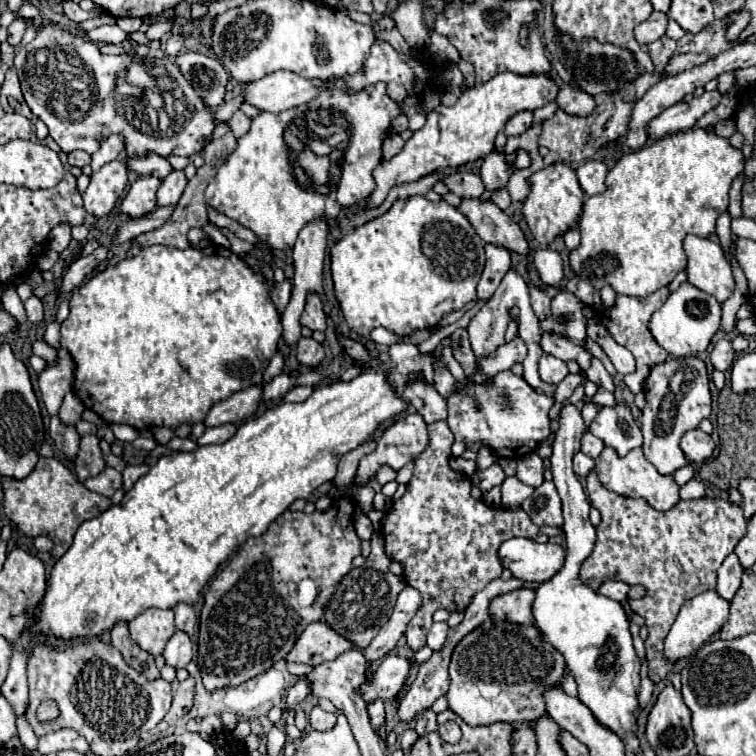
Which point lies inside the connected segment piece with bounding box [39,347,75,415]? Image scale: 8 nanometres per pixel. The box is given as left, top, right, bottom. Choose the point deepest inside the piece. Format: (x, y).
(55, 382)

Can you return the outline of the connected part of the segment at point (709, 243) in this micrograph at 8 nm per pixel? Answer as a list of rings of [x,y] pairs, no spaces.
[[[687,235],[683,239],[683,251],[687,255],[687,279],[697,289],[711,293],[719,303],[723,303],[735,289],[731,275],[731,265],[727,263],[719,243],[713,239],[703,239]]]

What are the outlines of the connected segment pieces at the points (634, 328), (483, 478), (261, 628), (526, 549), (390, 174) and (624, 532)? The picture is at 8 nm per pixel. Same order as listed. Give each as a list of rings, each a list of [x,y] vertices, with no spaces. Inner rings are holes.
[[[573,277],[571,281],[567,281],[567,289],[571,289],[571,293],[575,293],[585,305],[589,305],[589,307],[597,313],[597,317],[601,319],[601,323],[609,329],[609,333],[613,335],[613,339],[615,339],[619,345],[627,347],[627,349],[633,353],[633,357],[635,357],[635,361],[637,361],[637,369],[635,369],[635,373],[625,375],[625,385],[627,385],[633,393],[639,393],[639,391],[643,389],[643,383],[645,383],[647,375],[649,375],[649,369],[651,369],[655,363],[663,363],[663,361],[667,359],[667,351],[651,337],[649,319],[651,319],[651,313],[655,313],[655,309],[659,309],[659,307],[663,305],[663,301],[669,297],[669,289],[667,289],[667,287],[661,287],[661,289],[657,289],[653,295],[643,297],[643,299],[639,299],[639,297],[627,297],[627,295],[617,295],[613,307],[605,307],[605,305],[601,303],[601,297],[599,297],[597,289],[591,287],[591,283],[587,283],[587,281],[583,281],[583,279]]]
[[[497,463],[491,465],[489,469],[475,471],[475,475],[471,477],[473,485],[479,485],[479,489],[483,489],[483,493],[487,493],[495,485],[501,485],[503,479],[505,479],[505,473],[503,473],[503,469]]]
[[[341,497],[327,511],[317,511],[311,515],[303,511],[285,511],[271,523],[267,533],[249,537],[243,547],[227,561],[227,565],[223,565],[223,569],[213,577],[205,591],[205,603],[201,609],[197,655],[203,685],[209,691],[241,685],[267,671],[275,661],[287,657],[297,637],[309,623],[323,619],[323,605],[333,595],[341,577],[353,569],[353,557],[361,553],[361,539],[353,527],[353,511],[355,505],[351,497]],[[305,577],[311,577],[319,587],[319,595],[311,607],[299,607],[297,603],[297,585]]]
[[[513,537],[499,545],[499,559],[513,577],[521,581],[543,583],[551,579],[565,563],[565,551],[553,543],[537,543],[525,537]]]
[[[511,71],[497,73],[487,83],[475,85],[473,89],[465,89],[459,101],[453,107],[439,105],[431,113],[427,113],[427,123],[423,129],[415,131],[415,135],[405,143],[403,151],[395,155],[391,161],[383,161],[375,171],[375,191],[371,193],[367,207],[377,207],[387,197],[389,189],[407,183],[417,181],[419,177],[425,177],[439,169],[451,169],[459,167],[463,163],[481,159],[493,151],[495,135],[505,127],[505,123],[519,111],[535,111],[551,101],[555,101],[555,95],[559,93],[559,85],[553,77],[545,73],[535,75],[515,75]]]
[[[591,471],[587,475],[587,495],[595,509],[601,513],[601,525],[597,527],[597,543],[589,559],[583,561],[581,567],[581,579],[593,587],[599,589],[599,585],[607,579],[625,581],[627,585],[643,585],[645,595],[637,601],[631,601],[631,607],[635,613],[639,613],[645,619],[645,625],[649,629],[649,637],[645,639],[647,649],[647,663],[649,663],[649,679],[653,683],[659,683],[667,673],[673,669],[673,663],[667,661],[663,655],[663,641],[669,633],[681,605],[717,585],[717,569],[723,563],[723,559],[735,549],[737,541],[745,535],[747,521],[743,517],[743,509],[737,503],[731,503],[727,499],[715,499],[715,497],[703,497],[703,499],[689,499],[679,501],[669,511],[655,511],[647,499],[629,499],[621,497],[601,485],[597,479],[597,473]]]

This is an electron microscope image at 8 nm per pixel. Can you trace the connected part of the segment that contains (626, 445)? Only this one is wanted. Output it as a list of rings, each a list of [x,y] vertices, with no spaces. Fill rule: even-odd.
[[[621,403],[613,407],[601,407],[597,417],[589,425],[589,431],[605,445],[613,447],[621,457],[643,443],[641,429],[633,419],[631,409]]]

